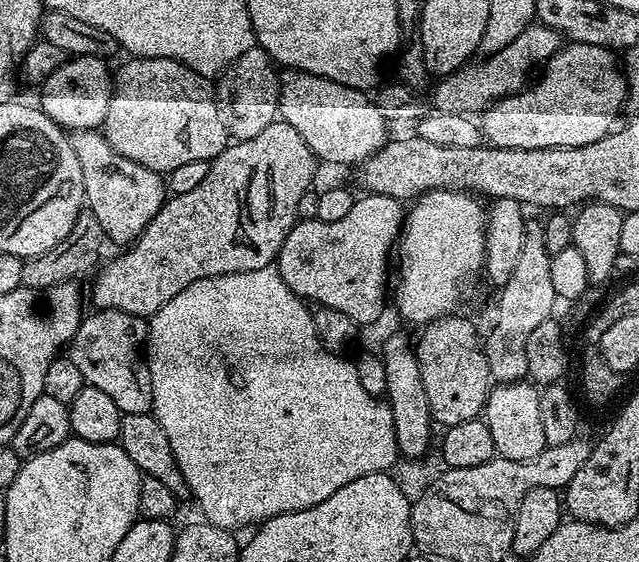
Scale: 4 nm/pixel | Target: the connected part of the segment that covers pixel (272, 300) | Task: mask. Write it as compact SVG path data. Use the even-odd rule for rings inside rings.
M271 264L252 272L212 276L188 284L184 292L176 292L176 296L172 296L164 308L160 308L148 319L144 353L148 372L152 376L153 416L160 428L164 428L164 436L168 436L172 456L176 456L176 464L186 481L189 497L198 501L198 506L202 509L201 517L213 526L238 532L241 526L254 528L278 514L291 514L312 508L320 504L320 500L328 500L332 492L340 492L344 484L360 480L360 476L389 471L389 466L394 461L399 461L398 437L390 403L379 400L366 391L364 384L360 384L360 376L356 376L353 361L345 362L342 354L333 354L322 345L314 327L311 307L303 299L297 298L288 284L284 284L277 265Z

